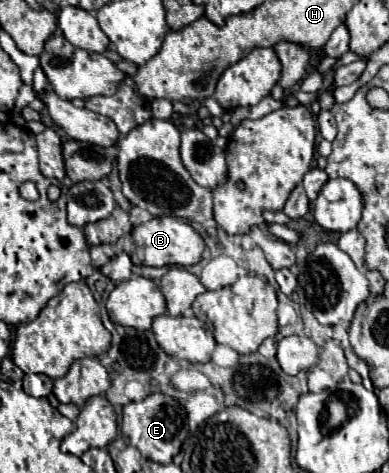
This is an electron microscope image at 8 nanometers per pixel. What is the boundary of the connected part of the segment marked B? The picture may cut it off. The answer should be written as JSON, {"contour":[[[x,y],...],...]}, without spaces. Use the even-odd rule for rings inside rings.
{"contour":[[[160,216],[152,218],[132,230],[134,250],[130,254],[132,262],[136,266],[192,266],[198,264],[204,252],[204,240],[202,236],[184,220],[178,220],[174,216]]]}

